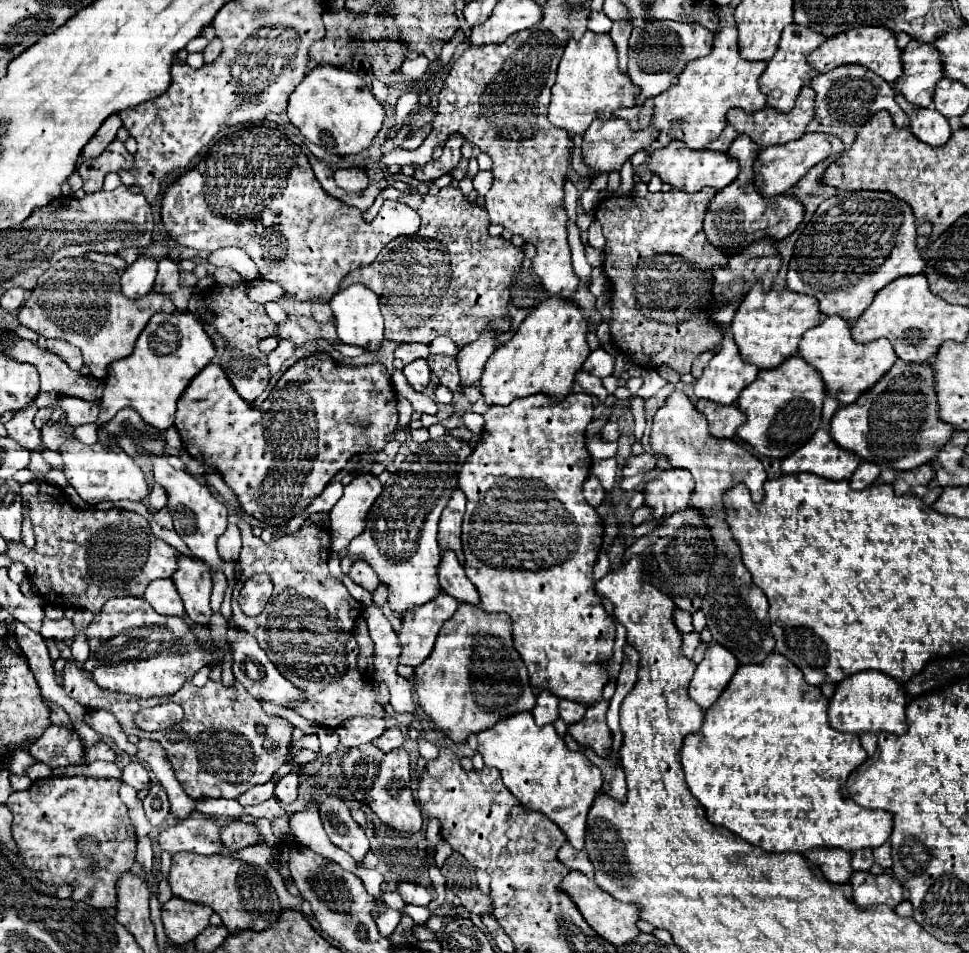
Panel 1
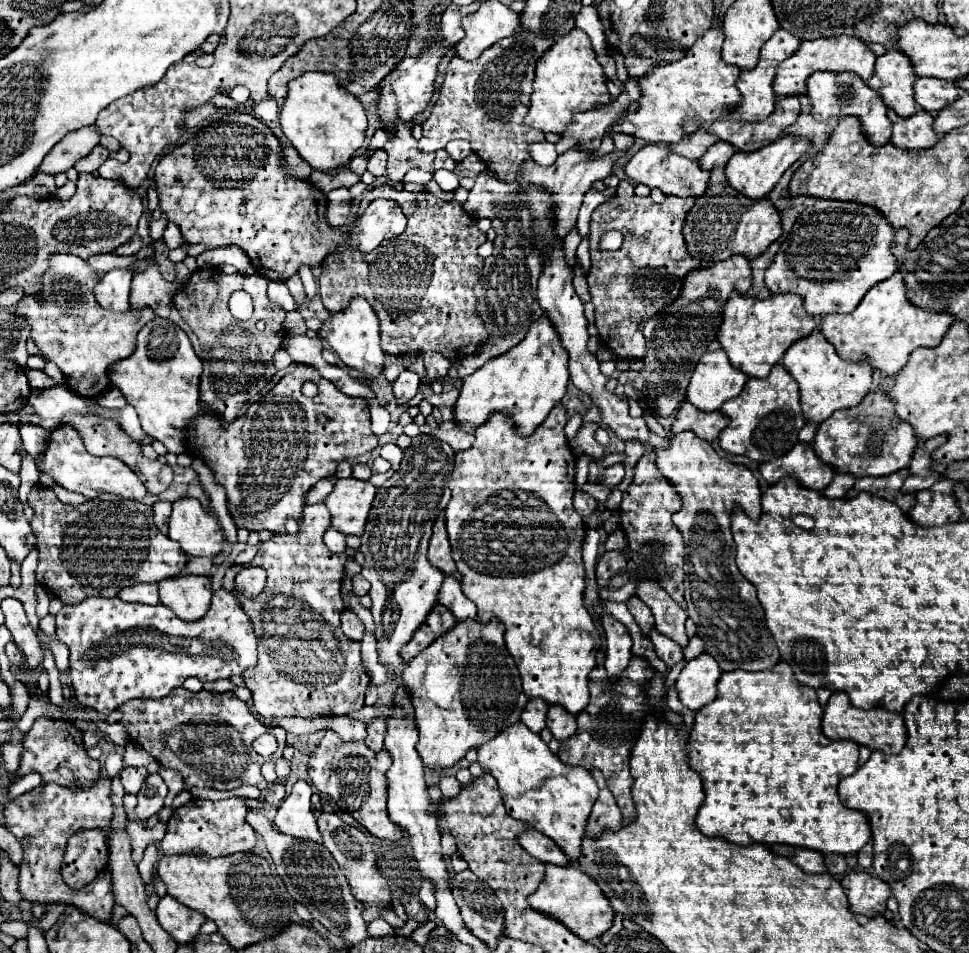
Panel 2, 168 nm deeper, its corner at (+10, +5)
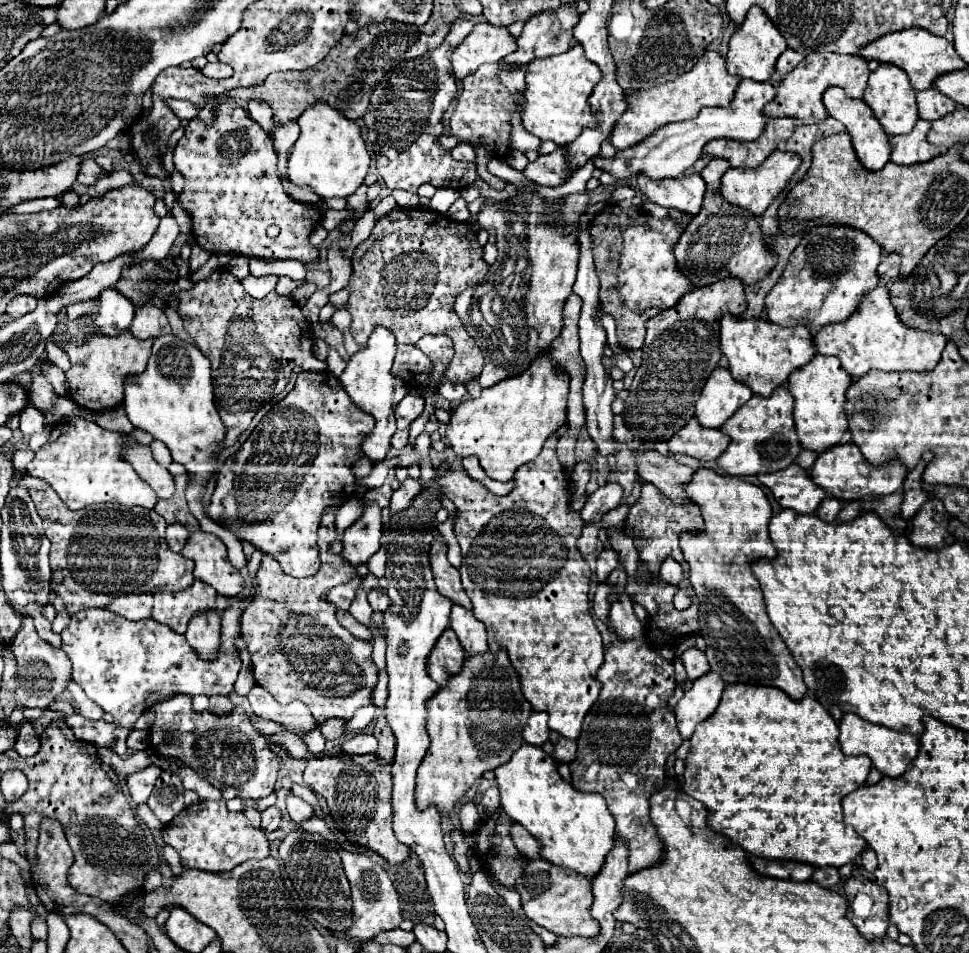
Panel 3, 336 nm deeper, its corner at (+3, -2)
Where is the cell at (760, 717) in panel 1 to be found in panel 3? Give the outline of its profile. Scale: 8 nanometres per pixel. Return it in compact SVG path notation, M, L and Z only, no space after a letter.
M727 685L721 697L721 703L717 707L717 711L707 717L703 723L699 723L699 727L695 729L695 739L691 735L691 751L685 759L685 773L683 773L683 791L687 791L687 795L691 795L693 799L701 801L709 815L707 815L707 827L719 835L723 835L725 839L729 839L731 845L741 847L745 853L755 855L755 857L763 857L763 859L791 859L791 861L801 861L801 863L811 863L815 867L841 867L845 863L855 861L863 849L867 847L865 839L849 825L845 825L843 821L843 809L841 809L841 799L855 791L857 787L863 785L863 781L867 779L867 773L871 769L871 759L867 759L867 755L857 755L857 757L845 757L839 751L839 743L837 743L837 735L839 735L839 727L837 721L831 717L831 713L813 697L805 695L803 699L795 701L791 699L785 691L777 689L777 687L767 687L767 685Z

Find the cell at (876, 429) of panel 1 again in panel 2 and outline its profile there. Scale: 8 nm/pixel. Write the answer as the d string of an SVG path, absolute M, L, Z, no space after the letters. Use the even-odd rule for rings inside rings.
M888 376L882 378L880 388L876 392L870 392L868 396L864 396L864 400L858 406L854 406L850 410L834 412L824 424L818 426L812 448L824 464L832 466L834 472L850 474L854 478L864 478L864 476L888 476L902 468L908 468L910 458L916 448L916 436L914 436L914 430L910 424L904 424L894 416L892 400L888 400L888 396L884 392L884 390L888 390L888 386L892 386L892 382L894 380L892 378L888 380ZM842 418L852 418L852 422L858 424L858 432L852 438L834 438L828 434L830 424L836 420L842 420Z

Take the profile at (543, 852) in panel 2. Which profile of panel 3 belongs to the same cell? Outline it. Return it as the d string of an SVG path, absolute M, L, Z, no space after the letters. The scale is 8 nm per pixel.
M515 823L511 835L513 835L515 847L519 849L519 853L523 857L527 857L527 859L541 859L541 843L525 827Z

